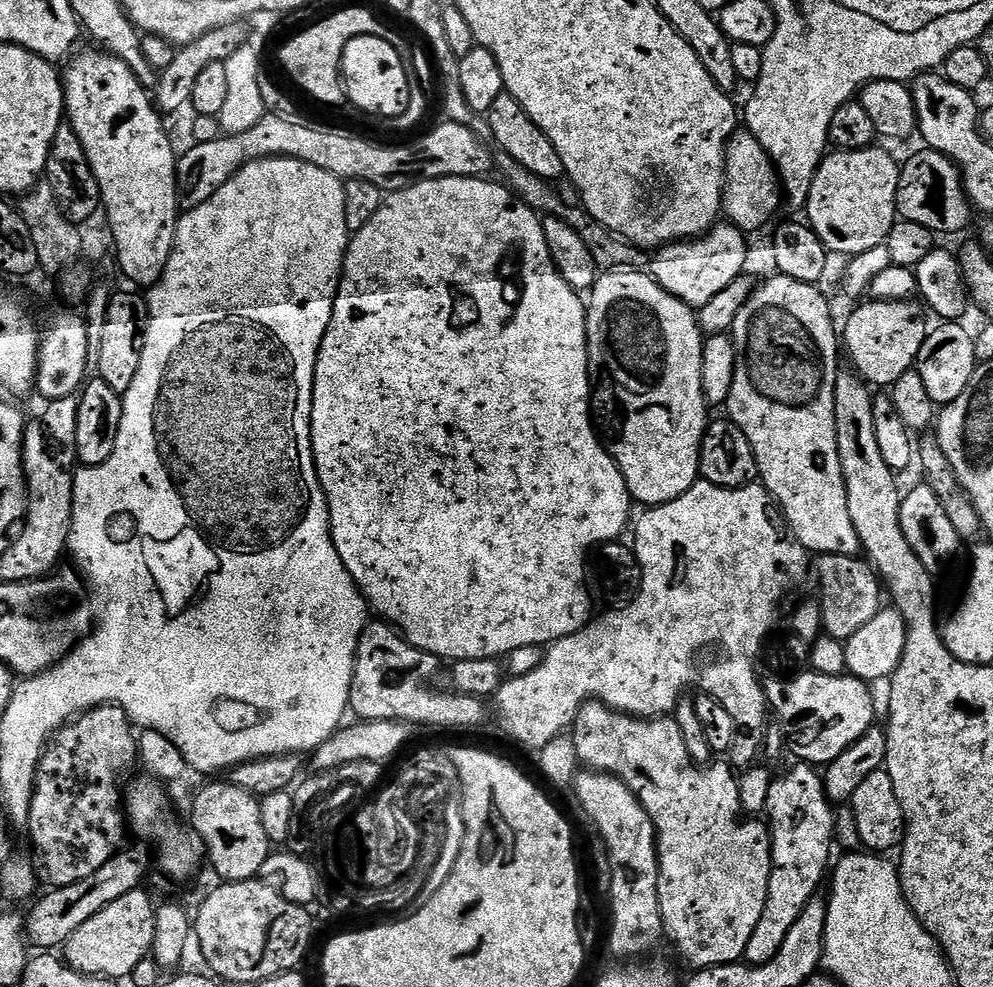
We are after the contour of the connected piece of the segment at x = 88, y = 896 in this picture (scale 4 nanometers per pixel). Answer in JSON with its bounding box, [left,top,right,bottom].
[27,848,149,950]

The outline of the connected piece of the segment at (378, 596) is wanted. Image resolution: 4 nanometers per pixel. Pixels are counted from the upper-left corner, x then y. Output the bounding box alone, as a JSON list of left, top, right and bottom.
[312,176,634,662]

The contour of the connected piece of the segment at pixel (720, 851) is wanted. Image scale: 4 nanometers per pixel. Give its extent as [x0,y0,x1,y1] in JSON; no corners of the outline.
[570,700,772,970]

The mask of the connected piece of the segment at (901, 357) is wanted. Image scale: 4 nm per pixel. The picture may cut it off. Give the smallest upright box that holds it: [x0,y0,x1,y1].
[842,299,930,390]

